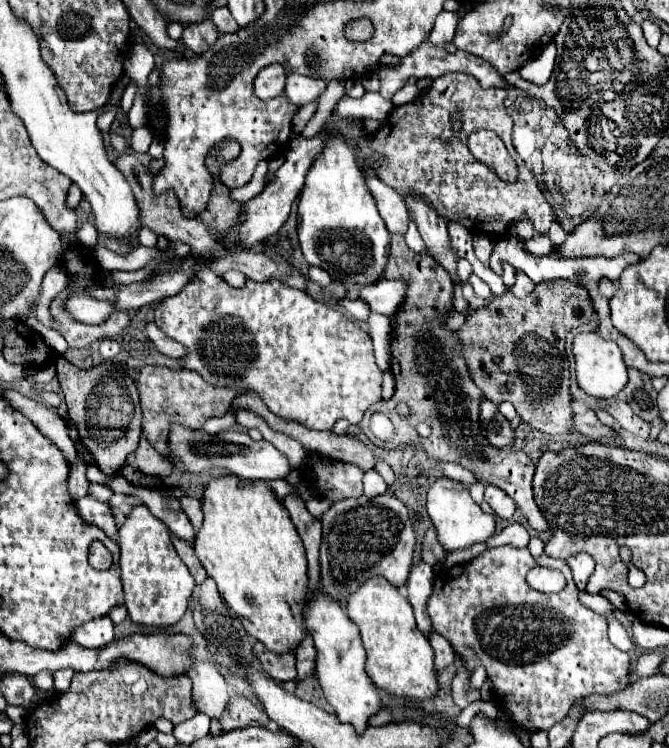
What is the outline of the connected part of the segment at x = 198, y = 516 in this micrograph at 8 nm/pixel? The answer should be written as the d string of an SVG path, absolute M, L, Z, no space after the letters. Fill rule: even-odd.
M183 496L179 498L179 504L181 504L181 510L187 514L187 518L191 520L193 528L197 530L203 522L203 514L201 514L201 502L197 498L191 498L191 496Z

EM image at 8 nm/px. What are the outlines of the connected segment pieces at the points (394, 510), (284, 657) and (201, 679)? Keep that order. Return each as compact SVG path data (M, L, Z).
M393 494L375 498L359 496L339 500L323 514L323 542L321 542L321 584L323 592L333 600L345 602L367 578L385 576L393 586L407 582L413 552L415 526L407 506Z
M255 642L253 650L255 650L263 670L273 680L285 682L285 680L295 680L297 678L297 672L295 672L295 648L289 650L287 654L277 654L277 652L267 650L261 642Z
M193 660L193 666L187 676L193 682L193 704L197 712L207 714L211 718L219 718L229 702L227 684L219 668L211 662Z

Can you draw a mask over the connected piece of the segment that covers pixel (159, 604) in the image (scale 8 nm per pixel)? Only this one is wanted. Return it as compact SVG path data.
M145 504L135 506L119 528L121 548L121 582L125 590L125 606L129 618L147 626L171 626L187 610L187 600L193 592L195 580L177 556L169 528L157 520Z

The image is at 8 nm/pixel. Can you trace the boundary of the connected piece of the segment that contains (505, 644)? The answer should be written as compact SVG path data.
M489 548L467 564L457 564L437 572L427 604L435 632L451 642L465 668L473 672L483 666L487 670L487 678L495 692L495 704L509 716L511 724L525 732L549 730L567 716L577 698L613 694L629 684L629 654L611 646L607 638L607 620L577 600L577 586L569 564L565 560L545 556L545 566L559 568L567 578L567 586L559 594L537 592L527 584L527 572L535 566L537 560L527 548Z

